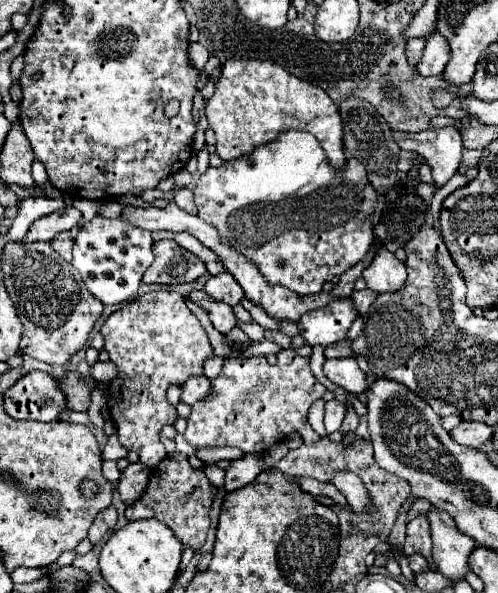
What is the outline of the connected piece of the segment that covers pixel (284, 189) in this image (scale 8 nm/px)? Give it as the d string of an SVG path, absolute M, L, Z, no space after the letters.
M283 131L279 135L277 141L271 141L267 145L261 145L257 147L251 155L245 155L245 157L239 157L235 161L227 161L219 167L209 167L201 177L199 181L195 183L193 187L193 193L195 193L195 205L199 209L199 217L213 225L219 235L223 235L223 239L227 239L227 243L231 243L231 247L235 247L235 251L239 251L239 255L247 255L247 259L251 259L251 263L255 263L259 267L259 271L263 271L265 279L269 283L275 283L275 285L281 285L281 287L287 287L289 291L293 293L299 293L299 295L309 295L309 293L319 293L323 289L323 285L327 281L331 281L333 277L339 277L341 273L345 273L347 269L351 269L353 265L357 265L369 251L371 251L371 213L375 211L377 207L377 193L373 189L373 185L369 183L367 179L367 173L365 173L365 167L353 159L347 151L347 169L333 169L329 163L327 163L327 157L319 145L319 141L305 133L305 131Z

